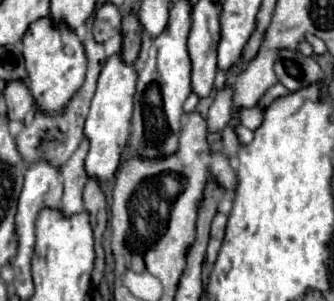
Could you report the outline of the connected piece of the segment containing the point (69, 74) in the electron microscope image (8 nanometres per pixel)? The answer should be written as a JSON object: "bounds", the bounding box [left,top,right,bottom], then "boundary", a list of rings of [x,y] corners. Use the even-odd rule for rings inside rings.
{"bounds":[22,18,86,114],"boundary":[[[42,18],[28,28],[22,48],[28,72],[28,90],[36,102],[36,110],[42,114],[62,114],[64,106],[72,100],[76,90],[80,90],[86,74],[86,54],[78,36],[64,26],[54,28],[50,18]]]}

